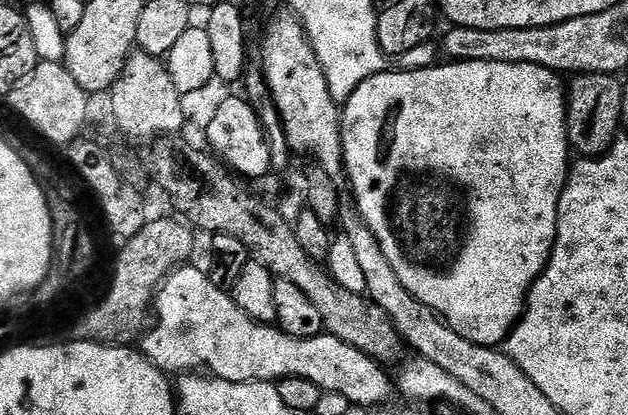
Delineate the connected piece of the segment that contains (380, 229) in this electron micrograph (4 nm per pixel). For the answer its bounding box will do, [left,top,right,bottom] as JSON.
[340,62,570,348]

